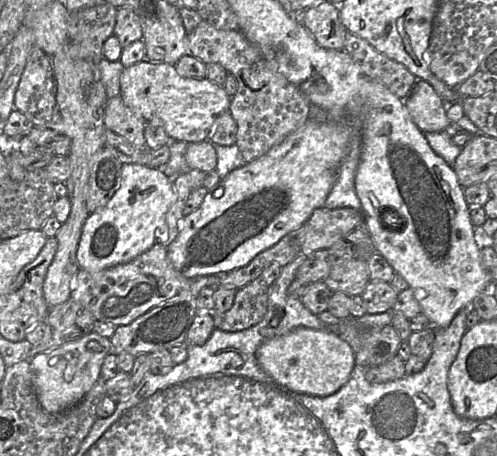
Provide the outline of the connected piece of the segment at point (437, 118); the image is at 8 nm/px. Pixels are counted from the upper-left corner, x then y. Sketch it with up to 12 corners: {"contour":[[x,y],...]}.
{"contour":[[418,79],[403,99],[422,132],[479,132],[463,115],[453,125],[445,103]]}

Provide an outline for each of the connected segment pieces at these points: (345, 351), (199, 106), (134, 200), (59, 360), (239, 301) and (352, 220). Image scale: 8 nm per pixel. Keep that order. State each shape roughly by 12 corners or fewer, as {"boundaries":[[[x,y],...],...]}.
{"boundaries":[[[297,328],[256,357],[286,391],[338,392],[356,365],[333,332]],[[174,65],[124,69],[120,97],[172,140],[207,140],[223,86]],[[123,164],[86,219],[80,269],[129,262],[155,243],[173,203],[161,169]],[[91,331],[30,359],[41,406],[79,403],[111,340]],[[257,278],[237,289],[232,307],[212,312],[216,329],[261,321],[269,287]],[[316,209],[299,254],[330,249],[361,222],[361,210]]]}

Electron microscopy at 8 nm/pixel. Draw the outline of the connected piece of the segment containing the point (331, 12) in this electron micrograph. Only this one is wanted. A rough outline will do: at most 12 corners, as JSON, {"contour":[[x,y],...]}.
{"contour":[[329,1],[301,24],[325,49],[344,50],[347,29]]}

